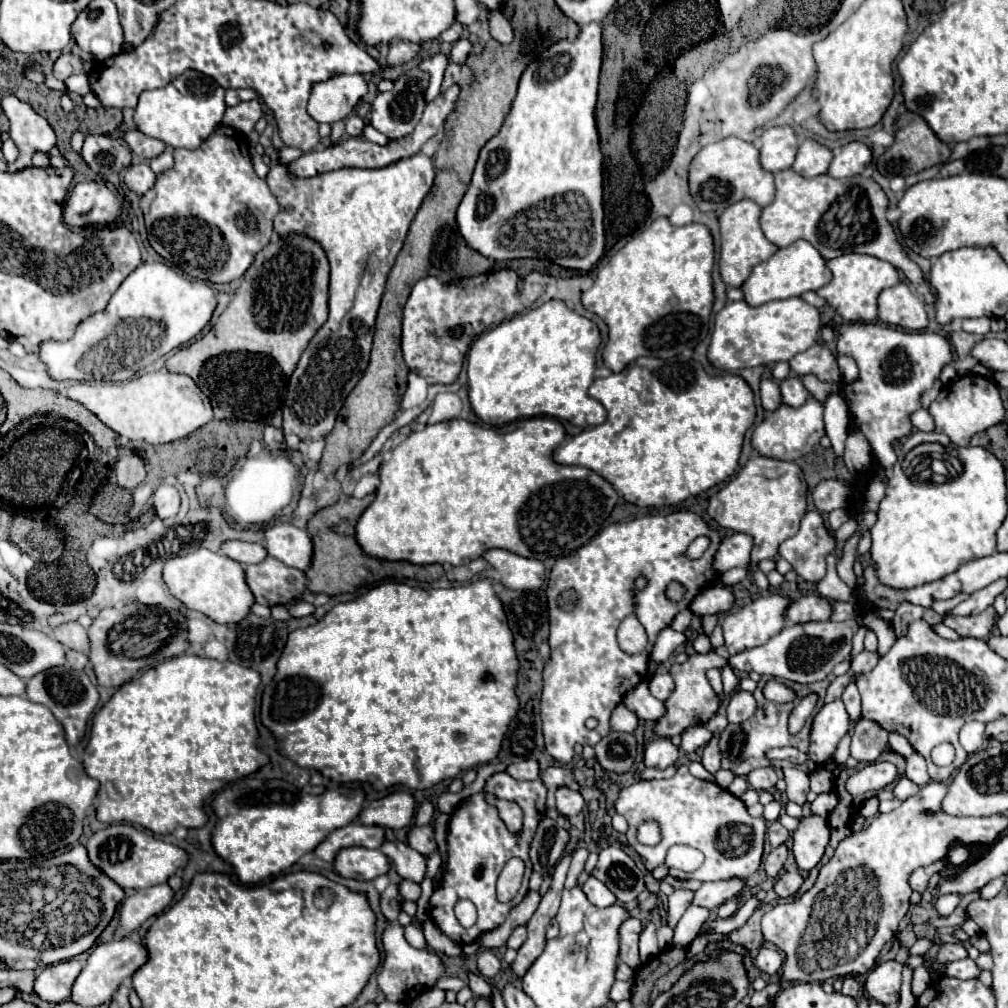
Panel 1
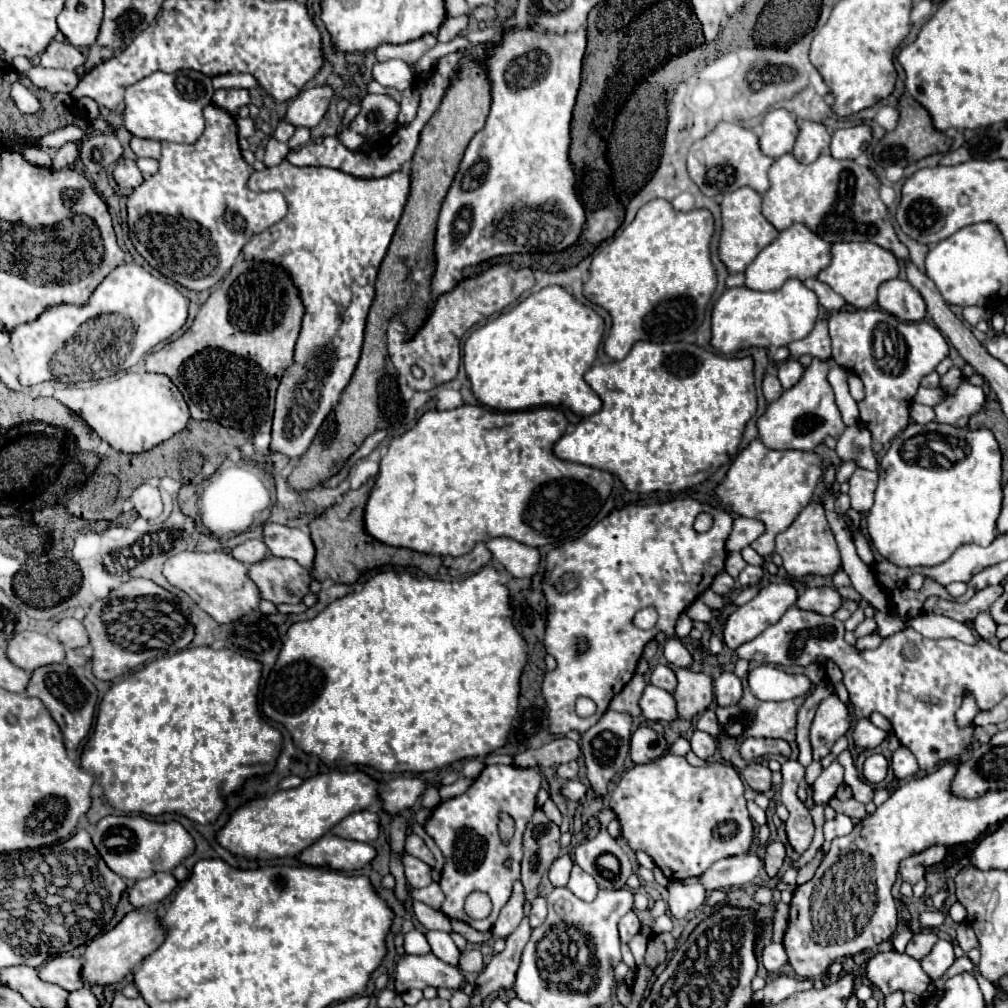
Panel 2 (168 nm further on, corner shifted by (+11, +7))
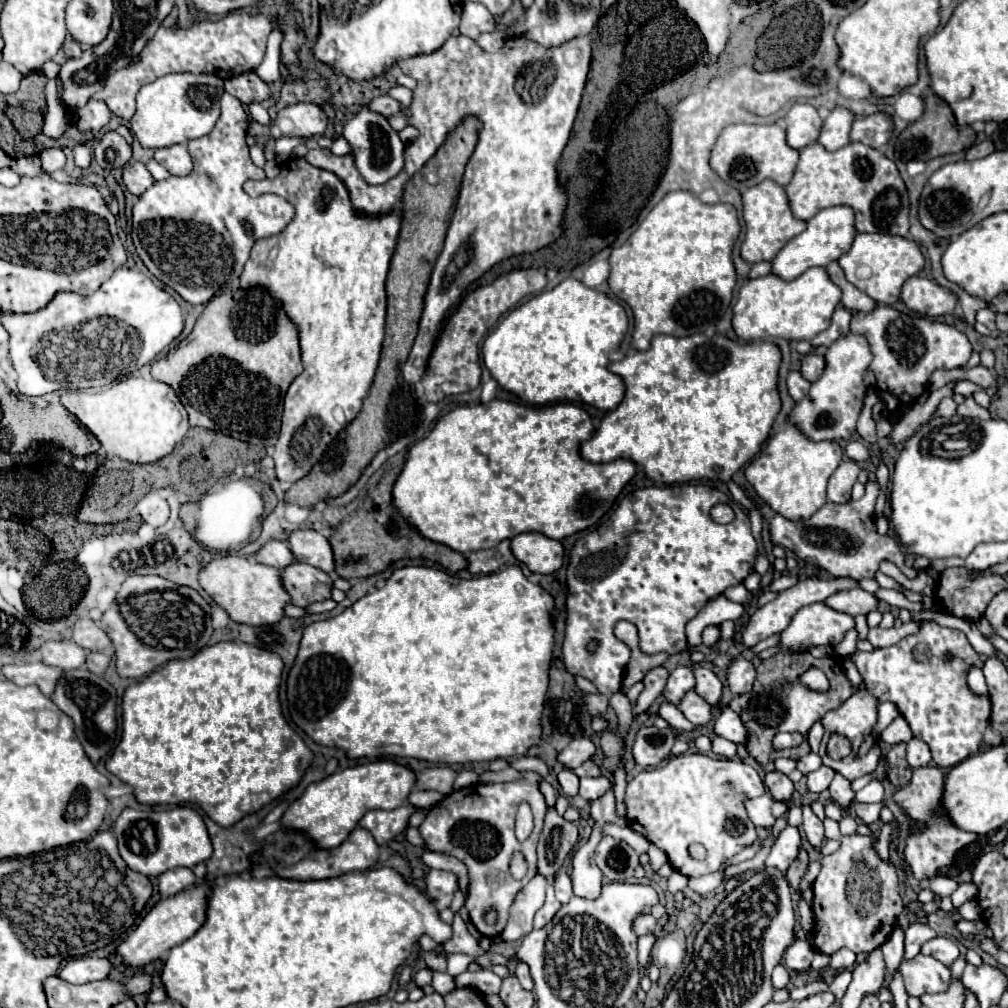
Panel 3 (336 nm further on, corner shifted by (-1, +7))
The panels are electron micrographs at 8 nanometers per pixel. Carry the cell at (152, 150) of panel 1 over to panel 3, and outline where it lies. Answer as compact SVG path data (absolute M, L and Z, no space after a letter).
M168 146L168 148L158 148L154 150L154 160L160 162L170 174L176 174L176 176L184 176L192 170L192 160L190 160L190 154L186 150L186 146Z

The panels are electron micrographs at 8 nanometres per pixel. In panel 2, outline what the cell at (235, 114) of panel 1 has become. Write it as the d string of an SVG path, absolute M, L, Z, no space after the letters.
M220 88L220 90L214 92L212 102L218 108L234 114L240 106L244 106L244 104L250 102L250 92L244 90L244 88Z

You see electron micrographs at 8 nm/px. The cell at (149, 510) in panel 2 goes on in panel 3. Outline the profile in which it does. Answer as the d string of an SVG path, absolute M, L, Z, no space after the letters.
M150 490L138 504L136 504L136 512L144 518L144 522L152 524L154 528L166 524L168 516L170 516L170 506L168 502L160 496L158 490Z

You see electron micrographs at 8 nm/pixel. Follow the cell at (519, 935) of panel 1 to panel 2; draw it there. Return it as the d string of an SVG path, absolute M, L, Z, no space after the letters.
M516 882L510 900L504 904L504 908L500 910L500 916L498 916L496 924L494 924L494 928L490 930L494 938L506 938L506 936L510 936L518 928L518 924L524 918L524 904L526 904L524 886L520 882Z

